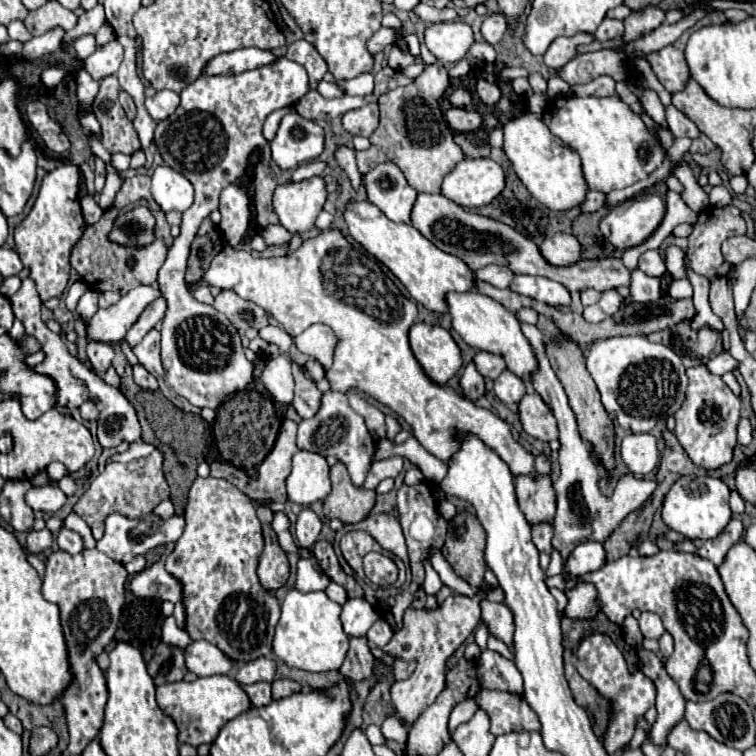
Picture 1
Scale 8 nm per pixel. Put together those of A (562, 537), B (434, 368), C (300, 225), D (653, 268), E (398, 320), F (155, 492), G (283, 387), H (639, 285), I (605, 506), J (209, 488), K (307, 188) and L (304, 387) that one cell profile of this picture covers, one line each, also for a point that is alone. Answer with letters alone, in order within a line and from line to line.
A I
B
C K
D
E
F
G
H
J
L

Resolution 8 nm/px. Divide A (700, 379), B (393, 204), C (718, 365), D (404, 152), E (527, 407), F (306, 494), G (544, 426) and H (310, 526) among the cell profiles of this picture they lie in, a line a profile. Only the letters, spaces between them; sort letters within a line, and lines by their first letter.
A
B
C
D
E G
F
H

